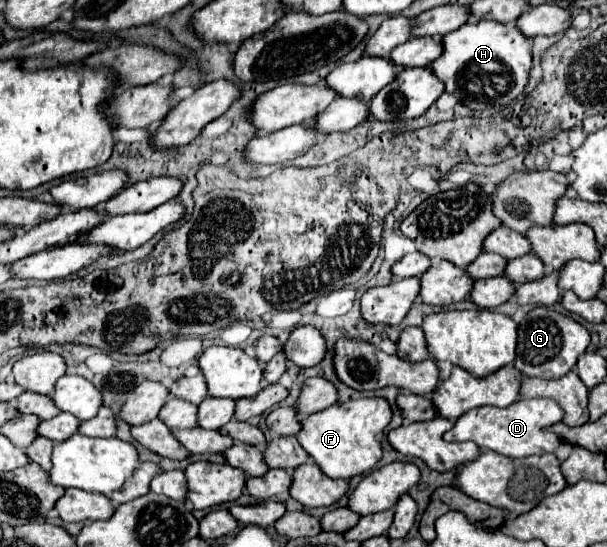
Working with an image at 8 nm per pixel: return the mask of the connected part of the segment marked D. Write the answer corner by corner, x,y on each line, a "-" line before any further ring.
532,398
532,400
518,400
506,408
494,408
494,406
482,406
466,412
460,416
454,426
446,432
448,442
474,442
480,450
494,450
498,454
506,454
510,458
524,458
532,454
546,454
554,452
560,446
560,438
554,432
548,432
544,428
550,428
552,424
560,422
564,418
562,408
554,400
546,398

